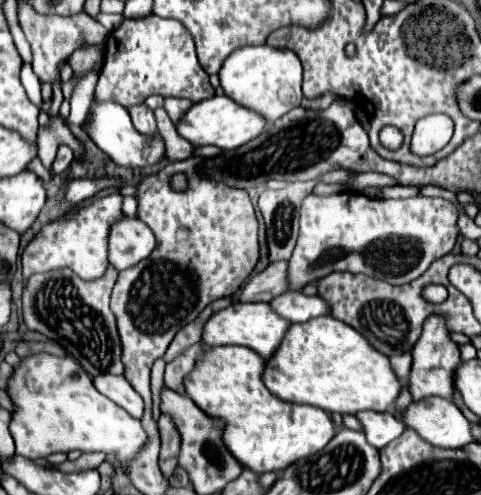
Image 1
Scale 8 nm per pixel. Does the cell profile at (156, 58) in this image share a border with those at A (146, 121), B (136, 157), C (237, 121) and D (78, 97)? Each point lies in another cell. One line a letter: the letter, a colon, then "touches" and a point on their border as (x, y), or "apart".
A: touches (135, 104)
B: touches (111, 100)
C: touches (203, 99)
D: touches (96, 84)

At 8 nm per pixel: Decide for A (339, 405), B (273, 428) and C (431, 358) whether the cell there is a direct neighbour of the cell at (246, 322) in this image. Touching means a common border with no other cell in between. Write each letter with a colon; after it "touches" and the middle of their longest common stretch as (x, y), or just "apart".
A: touches (282, 342)
B: touches (242, 346)
C: apart

